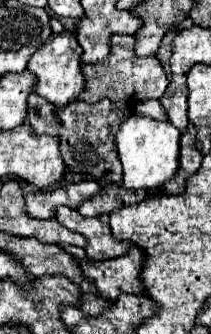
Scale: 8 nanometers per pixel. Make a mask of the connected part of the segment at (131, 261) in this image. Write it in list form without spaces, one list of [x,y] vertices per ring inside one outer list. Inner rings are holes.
[[[58,245],[72,253],[72,257],[78,257],[78,265],[82,265],[82,273],[94,281],[98,293],[102,297],[114,301],[120,293],[134,293],[142,295],[144,287],[140,283],[140,271],[144,265],[144,253],[138,247],[130,247],[122,257],[106,259],[106,261],[92,261],[86,257],[84,249],[70,247],[70,245]]]

